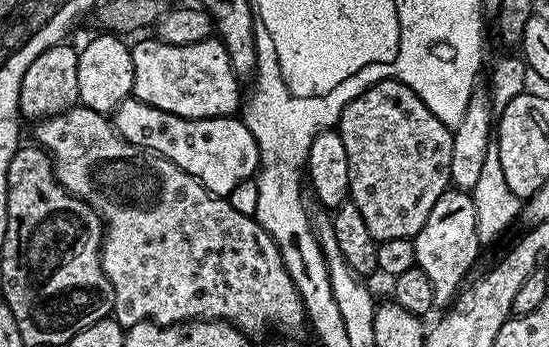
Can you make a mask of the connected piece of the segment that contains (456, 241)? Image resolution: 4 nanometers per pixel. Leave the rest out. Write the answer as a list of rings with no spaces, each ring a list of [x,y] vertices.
[[[460,190],[445,191],[435,202],[431,214],[427,214],[425,225],[412,237],[412,242],[416,267],[427,274],[427,282],[433,287],[434,305],[448,305],[466,283],[465,275],[472,270],[482,248],[477,238],[477,215],[472,195]]]

